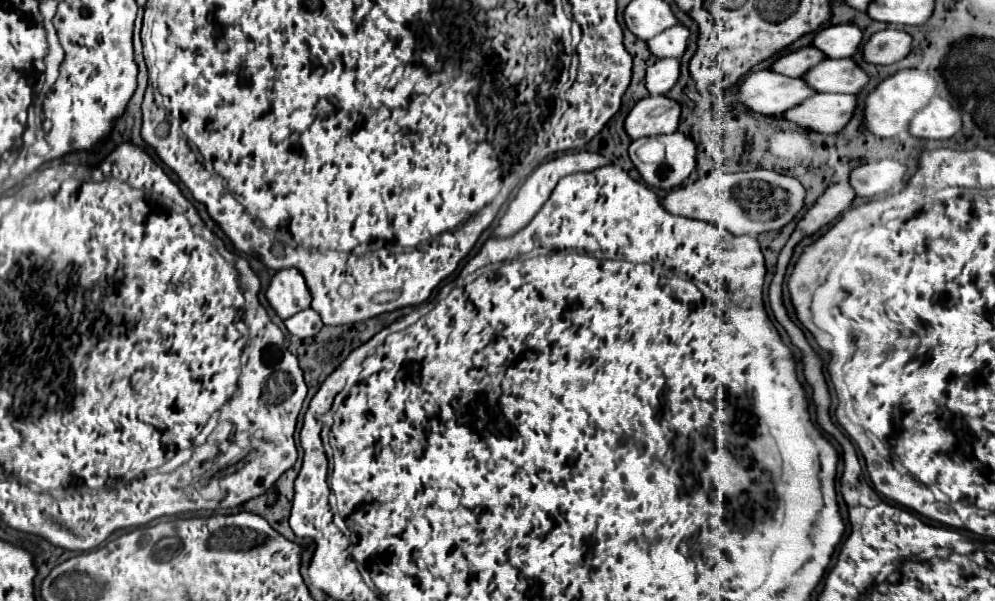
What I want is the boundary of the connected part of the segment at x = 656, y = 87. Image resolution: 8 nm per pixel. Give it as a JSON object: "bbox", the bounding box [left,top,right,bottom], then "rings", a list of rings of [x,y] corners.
{"bbox":[646,58,680,96],"rings":[[[670,58],[670,60],[658,60],[654,62],[648,70],[646,70],[646,90],[656,96],[656,94],[666,94],[678,80],[680,74],[680,62],[678,58]]]}

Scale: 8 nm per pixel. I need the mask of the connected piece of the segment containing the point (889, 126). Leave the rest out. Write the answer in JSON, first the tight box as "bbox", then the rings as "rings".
{"bbox":[862,70,936,138],"rings":[[[900,70],[894,76],[888,76],[882,80],[864,100],[864,118],[862,124],[864,128],[876,136],[876,138],[894,138],[900,132],[908,130],[910,118],[914,112],[922,110],[924,104],[936,94],[936,84],[934,78],[928,72],[922,70]]]}

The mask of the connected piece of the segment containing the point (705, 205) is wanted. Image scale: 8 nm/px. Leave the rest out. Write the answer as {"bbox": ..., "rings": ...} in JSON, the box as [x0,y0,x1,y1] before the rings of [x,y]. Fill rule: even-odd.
{"bbox":[660,168,804,236],"rings":[[[764,168],[736,174],[714,170],[694,184],[670,190],[664,198],[660,198],[660,204],[674,216],[710,222],[732,232],[734,236],[758,236],[762,232],[780,230],[796,216],[796,212],[804,204],[804,186],[796,178]]]}

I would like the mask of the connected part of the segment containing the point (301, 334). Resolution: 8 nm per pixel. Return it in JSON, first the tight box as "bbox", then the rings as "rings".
{"bbox":[284,308,322,338],"rings":[[[306,308],[306,310],[290,316],[288,320],[284,320],[284,324],[286,324],[286,330],[298,338],[310,338],[322,328],[322,320],[312,308]]]}

